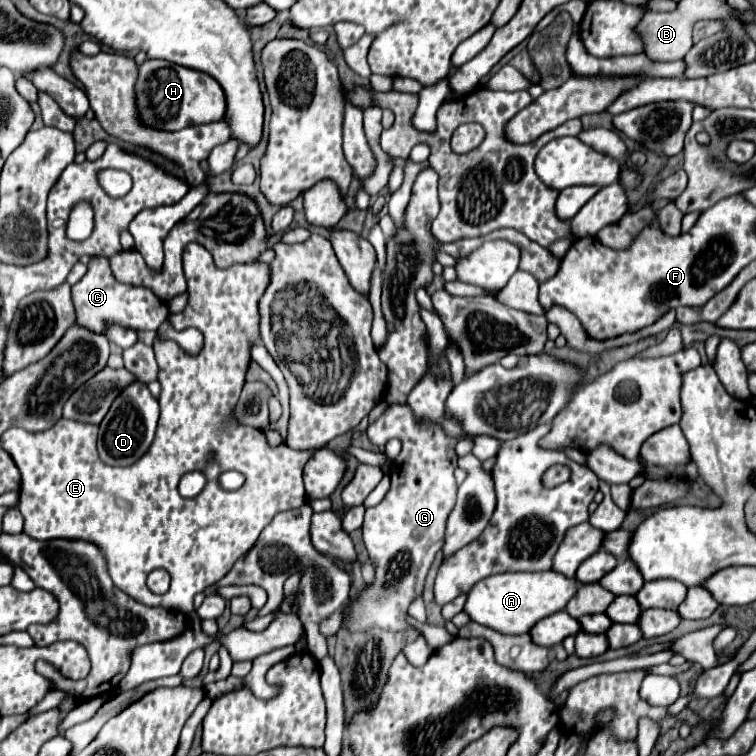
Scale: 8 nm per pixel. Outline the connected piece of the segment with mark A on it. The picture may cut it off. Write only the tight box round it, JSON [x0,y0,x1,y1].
[464,570,576,634]

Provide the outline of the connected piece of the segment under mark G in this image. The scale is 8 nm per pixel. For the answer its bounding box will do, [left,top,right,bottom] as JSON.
[344,404,460,632]

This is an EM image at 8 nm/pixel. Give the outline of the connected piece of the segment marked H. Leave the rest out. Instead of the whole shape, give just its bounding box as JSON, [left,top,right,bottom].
[136,60,226,132]

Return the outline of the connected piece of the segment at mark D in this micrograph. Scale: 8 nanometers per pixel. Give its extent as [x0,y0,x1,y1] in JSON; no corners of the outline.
[98,382,160,466]

